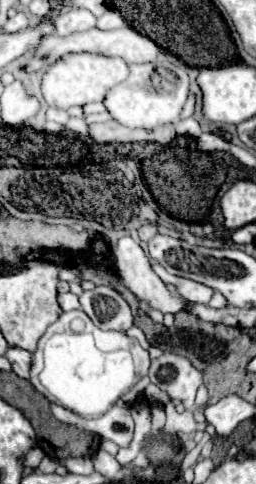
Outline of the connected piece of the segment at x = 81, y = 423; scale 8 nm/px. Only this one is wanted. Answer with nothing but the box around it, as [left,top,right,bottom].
[49,403,135,447]

